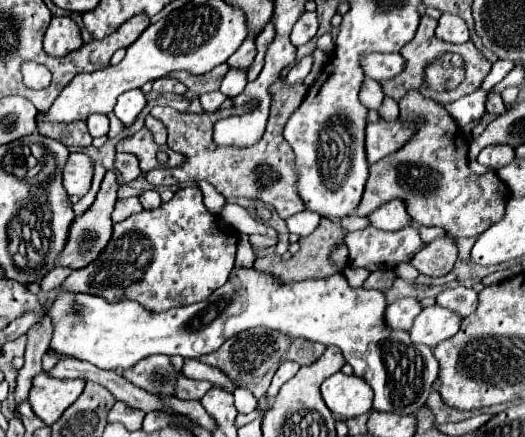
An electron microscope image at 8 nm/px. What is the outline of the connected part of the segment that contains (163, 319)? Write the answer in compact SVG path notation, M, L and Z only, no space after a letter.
M234 267L230 273L230 279L226 285L216 289L210 299L170 309L166 313L154 313L142 307L134 301L118 301L118 303L106 303L102 297L86 295L86 293L74 293L74 291L60 291L52 305L48 307L48 317L54 321L54 335L50 341L50 347L58 353L88 361L96 365L98 369L112 369L112 371L126 371L134 367L140 359L148 355L182 355L198 359L202 355L208 355L216 351L226 339L254 327L268 327L274 331L280 331L286 337L302 337L308 341L316 341L322 345L336 345L342 349L346 363L352 365L354 375L364 379L372 391L374 391L374 411L384 413L398 413L398 415L410 415L418 407L422 407L428 399L428 393L432 389L432 383L438 377L438 361L430 347L416 345L412 347L408 331L390 331L384 323L384 293L364 287L350 287L346 277L336 273L324 279L304 279L294 283L280 283L274 275L268 275L264 271L258 271L254 267Z

